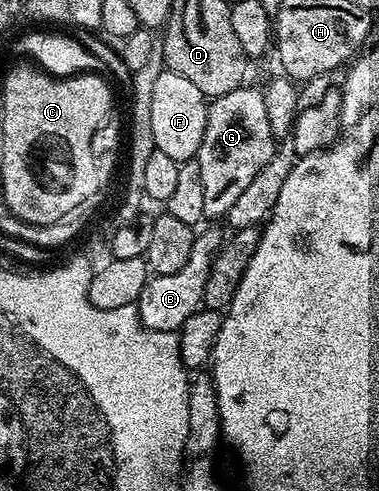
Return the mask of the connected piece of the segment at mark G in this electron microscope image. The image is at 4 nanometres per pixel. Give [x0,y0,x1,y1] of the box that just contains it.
[197,87,277,221]

